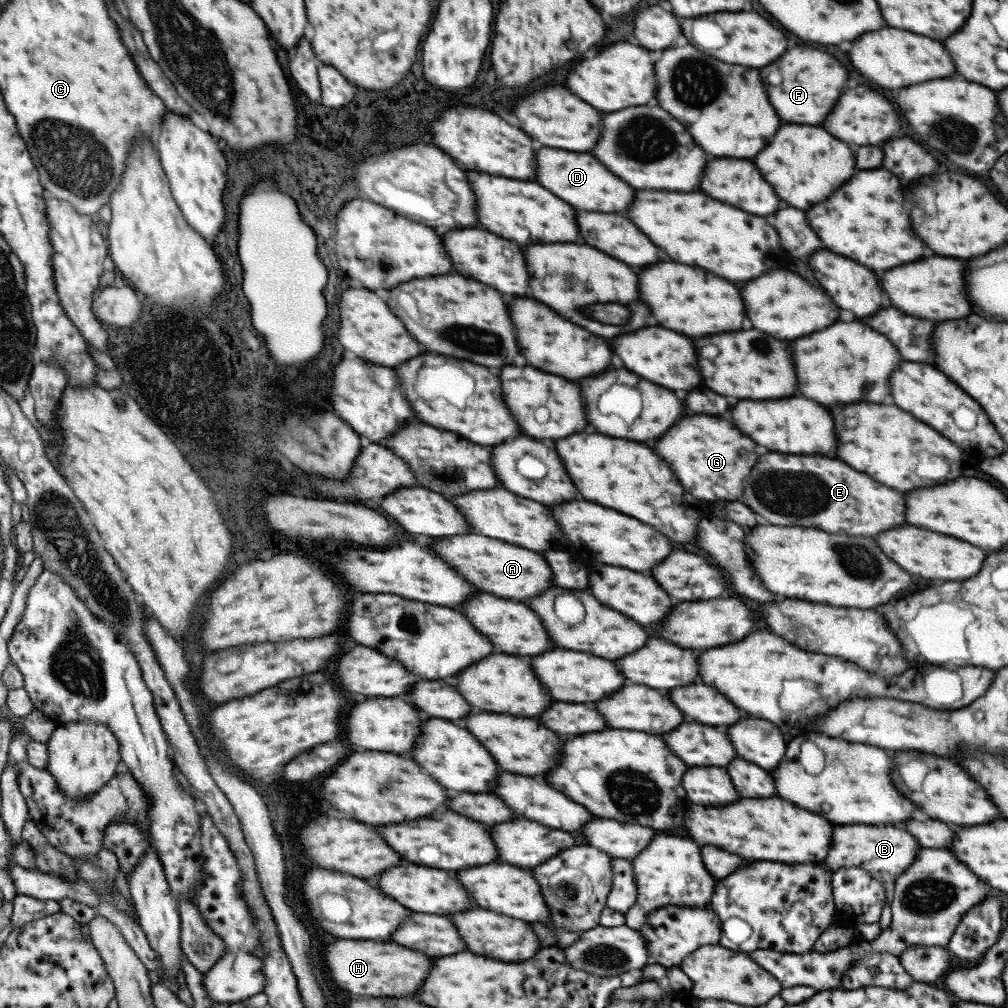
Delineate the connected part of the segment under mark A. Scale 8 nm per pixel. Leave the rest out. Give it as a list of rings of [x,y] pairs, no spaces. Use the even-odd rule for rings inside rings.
[[[456,534],[450,537],[441,537],[441,540],[430,538],[426,540],[430,543],[435,554],[439,554],[447,564],[455,566],[463,578],[477,590],[495,594],[499,598],[515,598],[515,600],[525,600],[531,596],[541,594],[545,588],[553,586],[551,584],[551,572],[545,560],[531,552],[523,550],[517,546],[511,546],[507,542],[499,542],[495,538],[485,538],[477,534]]]

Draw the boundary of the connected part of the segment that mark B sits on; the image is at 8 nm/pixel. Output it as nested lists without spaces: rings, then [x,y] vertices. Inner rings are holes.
[[[835,826],[833,840],[819,864],[829,867],[831,873],[841,867],[859,868],[871,875],[871,878],[889,883],[911,866],[913,858],[918,853],[917,848],[917,842],[907,832],[893,826]]]

